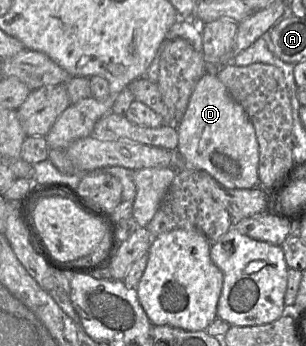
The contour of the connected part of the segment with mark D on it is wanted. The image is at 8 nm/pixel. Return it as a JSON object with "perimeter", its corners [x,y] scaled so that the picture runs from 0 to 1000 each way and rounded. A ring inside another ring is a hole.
{"perimeter":[[[680,194],[641,243],[592,350],[578,358],[575,436],[608,486],[667,494],[748,546],[820,546],[846,538],[846,422],[827,358],[794,309],[748,272],[712,228],[706,202]]]}

